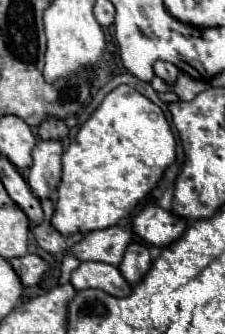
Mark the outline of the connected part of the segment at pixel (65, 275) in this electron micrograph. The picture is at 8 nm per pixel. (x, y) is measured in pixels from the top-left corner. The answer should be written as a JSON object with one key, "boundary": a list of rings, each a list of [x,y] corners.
{"boundary":[[[64,256],[64,260],[62,260],[62,268],[60,268],[60,280],[58,280],[58,284],[66,284],[68,280],[70,280],[70,274],[72,274],[72,270],[76,270],[78,268],[78,260],[74,258],[74,256]]]}

